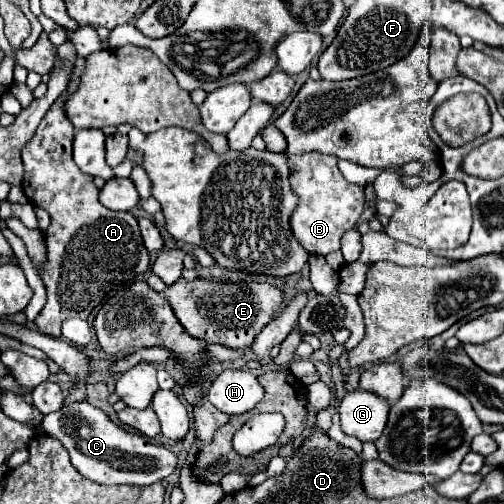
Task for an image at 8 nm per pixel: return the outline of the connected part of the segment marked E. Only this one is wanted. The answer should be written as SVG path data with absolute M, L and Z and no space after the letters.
M178 279L174 285L167 286L162 291L162 295L172 305L176 319L180 321L180 325L184 327L188 335L206 343L232 343L232 349L248 347L254 341L254 337L262 331L262 327L272 321L272 317L278 313L280 303L282 303L282 291L268 283L232 285L232 283L214 283L214 281L204 281L204 279L194 279L194 281Z

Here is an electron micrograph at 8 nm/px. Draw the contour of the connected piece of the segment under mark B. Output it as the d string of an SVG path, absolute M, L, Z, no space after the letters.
M316 151L288 157L290 183L300 195L300 203L292 217L292 229L308 253L328 255L330 251L338 251L342 235L356 227L364 209L364 189L360 185L348 183L336 161L338 159L334 155Z

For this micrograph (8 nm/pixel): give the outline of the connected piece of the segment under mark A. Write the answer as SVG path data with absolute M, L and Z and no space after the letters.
M78 57L72 65L66 91L48 109L36 129L36 135L22 149L22 191L32 205L46 209L52 217L52 225L44 235L48 263L46 271L42 273L48 301L34 321L38 331L50 337L62 337L62 323L70 317L88 319L92 309L98 307L102 299L106 301L118 291L118 279L120 289L124 289L142 277L150 263L150 255L144 249L136 217L128 211L106 209L98 201L100 189L94 185L94 179L82 173L72 159L74 125L68 121L64 103L72 93L76 93L84 69L86 59Z

